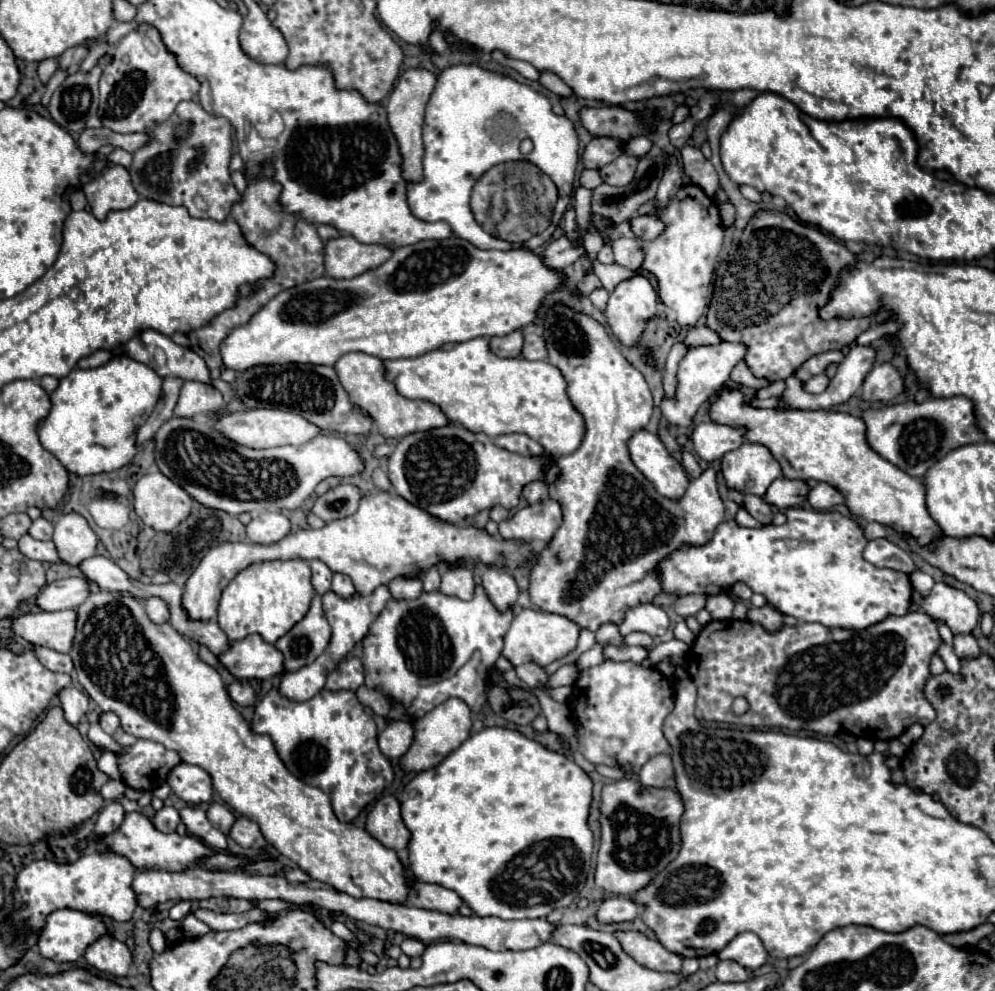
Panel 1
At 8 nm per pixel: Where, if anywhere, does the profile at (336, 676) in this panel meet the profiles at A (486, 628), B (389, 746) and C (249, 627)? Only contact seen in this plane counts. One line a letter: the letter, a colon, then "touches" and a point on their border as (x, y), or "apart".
A: touches (364, 668)
B: apart
C: apart

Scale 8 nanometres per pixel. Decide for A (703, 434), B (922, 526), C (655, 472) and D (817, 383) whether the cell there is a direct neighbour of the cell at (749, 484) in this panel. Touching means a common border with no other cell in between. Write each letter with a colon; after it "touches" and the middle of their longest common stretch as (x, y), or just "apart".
A: touches (732, 450)
B: touches (770, 452)
C: apart
D: apart

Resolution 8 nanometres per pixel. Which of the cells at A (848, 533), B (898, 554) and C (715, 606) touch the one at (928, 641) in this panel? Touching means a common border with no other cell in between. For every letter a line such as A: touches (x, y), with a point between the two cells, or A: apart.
A: touches (851, 628)
B: apart
C: touches (722, 619)

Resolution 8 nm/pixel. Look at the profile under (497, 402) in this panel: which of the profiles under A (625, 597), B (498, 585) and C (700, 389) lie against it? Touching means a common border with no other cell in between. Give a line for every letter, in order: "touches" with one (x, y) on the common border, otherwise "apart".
A: touches (572, 406)
B: apart
C: apart

